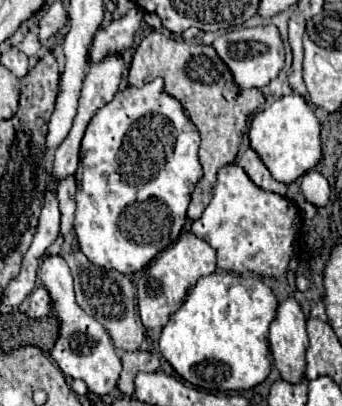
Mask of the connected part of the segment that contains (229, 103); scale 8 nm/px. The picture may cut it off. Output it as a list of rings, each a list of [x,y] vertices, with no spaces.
[[[150,32],[148,36],[144,36],[140,46],[136,48],[136,54],[132,58],[132,66],[128,72],[128,84],[142,86],[154,78],[164,80],[164,92],[176,98],[186,108],[186,112],[190,114],[190,120],[194,122],[202,138],[200,164],[202,164],[204,176],[198,182],[196,190],[192,192],[192,200],[188,206],[188,218],[198,220],[212,198],[212,186],[216,182],[218,170],[234,162],[238,154],[240,138],[248,128],[248,116],[264,102],[264,96],[256,88],[242,92],[234,84],[228,66],[218,58],[212,46],[186,44],[182,40],[168,38],[162,32]]]

